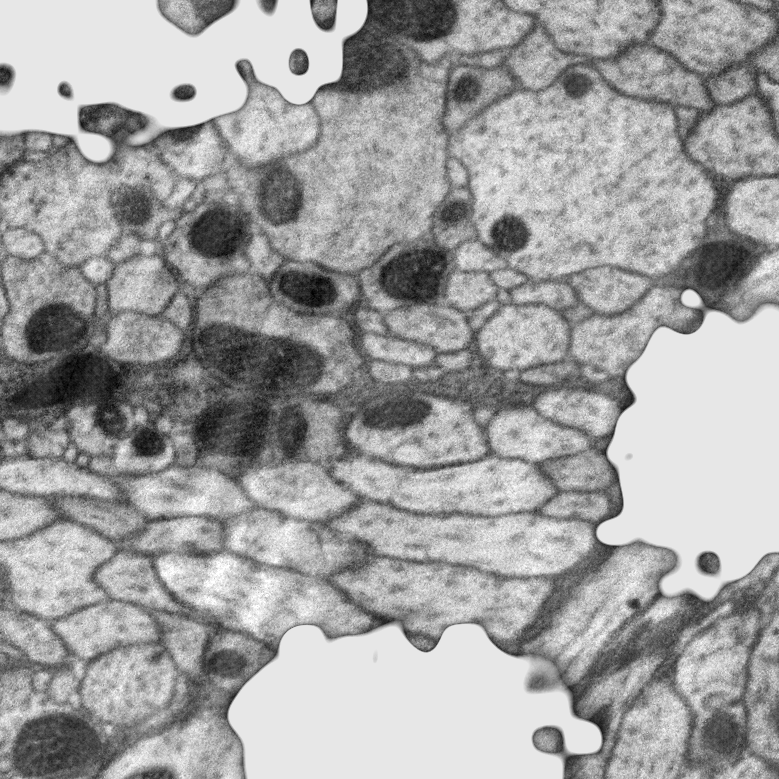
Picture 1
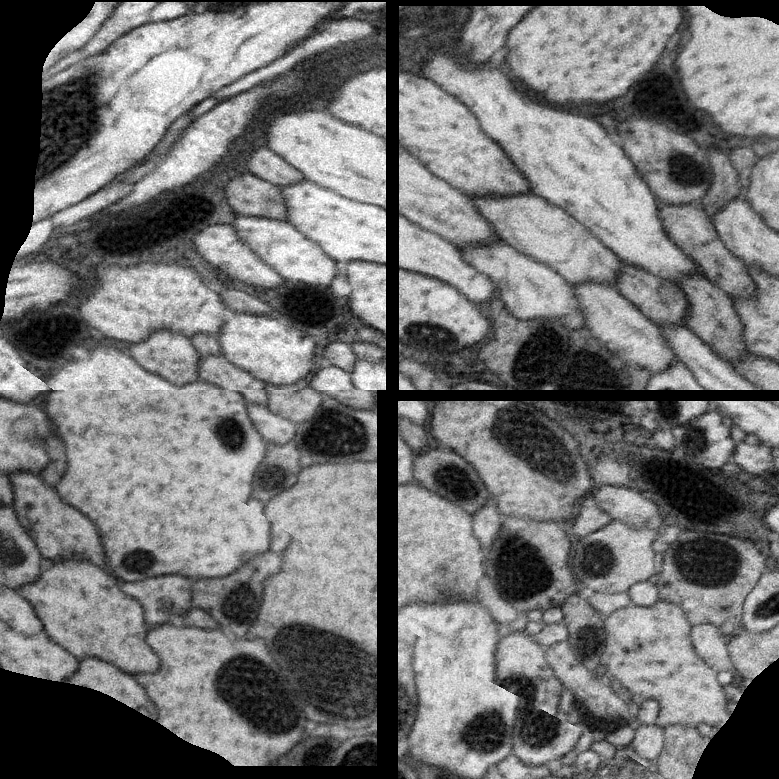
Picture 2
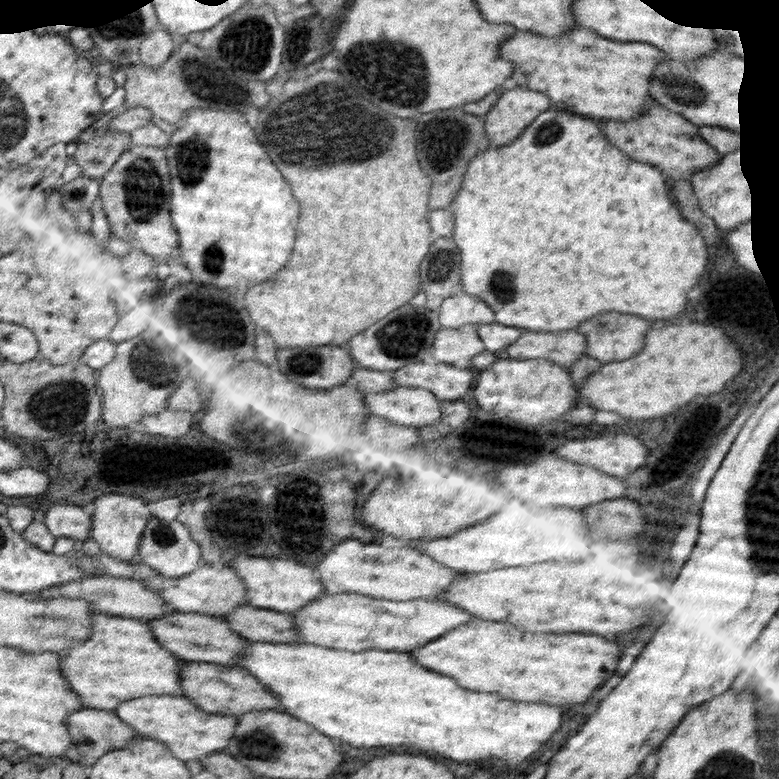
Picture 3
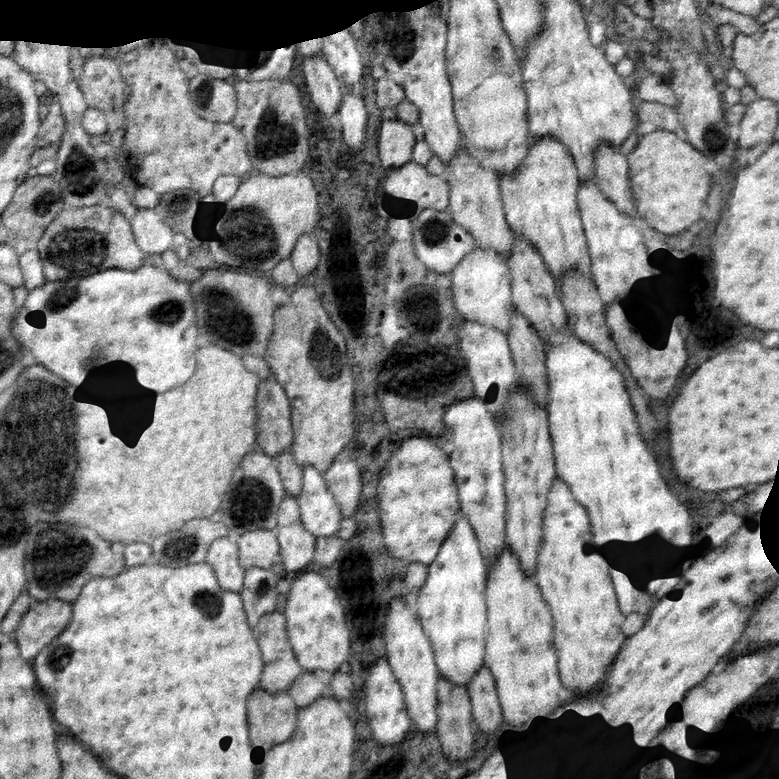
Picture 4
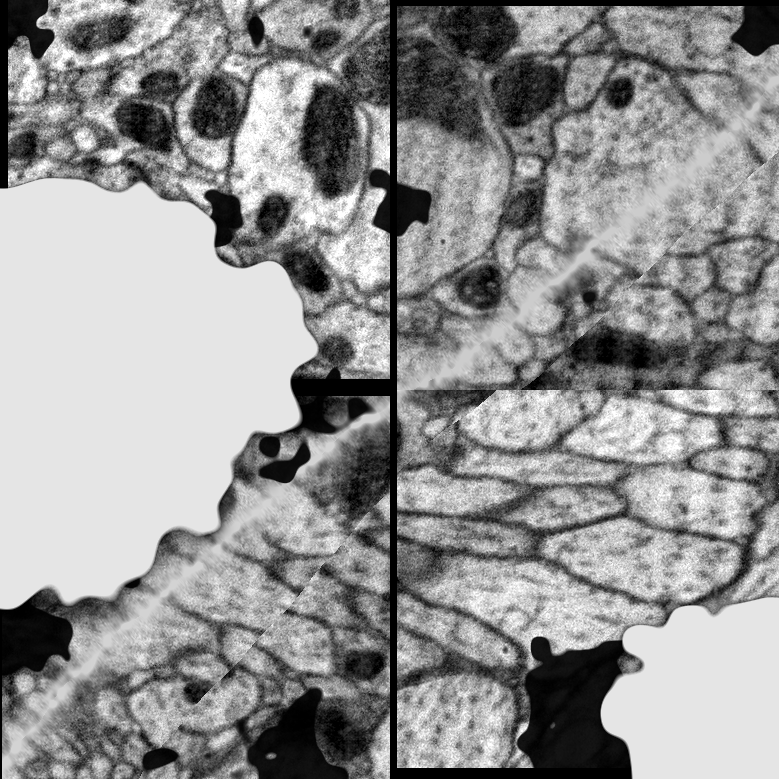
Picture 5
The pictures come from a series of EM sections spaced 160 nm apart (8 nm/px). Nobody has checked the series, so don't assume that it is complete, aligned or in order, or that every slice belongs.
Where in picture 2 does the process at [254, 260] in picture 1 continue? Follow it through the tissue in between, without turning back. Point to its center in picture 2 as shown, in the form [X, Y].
[487, 523]

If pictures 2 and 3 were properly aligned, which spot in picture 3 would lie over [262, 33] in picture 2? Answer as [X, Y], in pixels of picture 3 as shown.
[671, 672]

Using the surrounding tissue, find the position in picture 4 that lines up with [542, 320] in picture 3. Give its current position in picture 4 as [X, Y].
[242, 634]

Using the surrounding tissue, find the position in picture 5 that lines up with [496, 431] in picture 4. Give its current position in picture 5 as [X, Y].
[447, 481]

